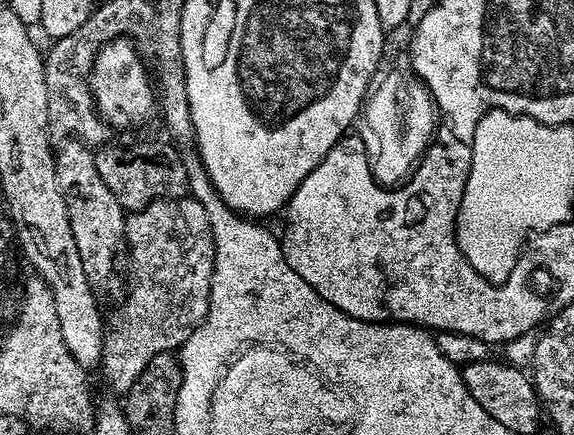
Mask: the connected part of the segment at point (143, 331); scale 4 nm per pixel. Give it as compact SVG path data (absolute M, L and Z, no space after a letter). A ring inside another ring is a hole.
M188 195L154 201L132 212L125 221L125 257L126 253L131 260L131 286L127 289L127 302L112 317L106 318L103 353L99 356L99 365L108 387L119 395L126 394L127 389L133 387L137 375L145 371L149 359L178 350L205 319L215 266L215 240L205 207Z

